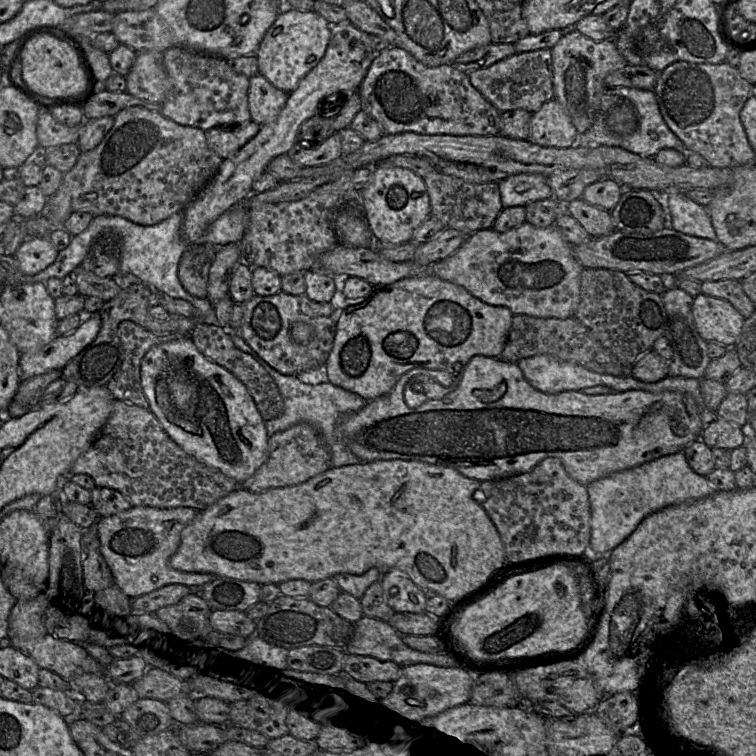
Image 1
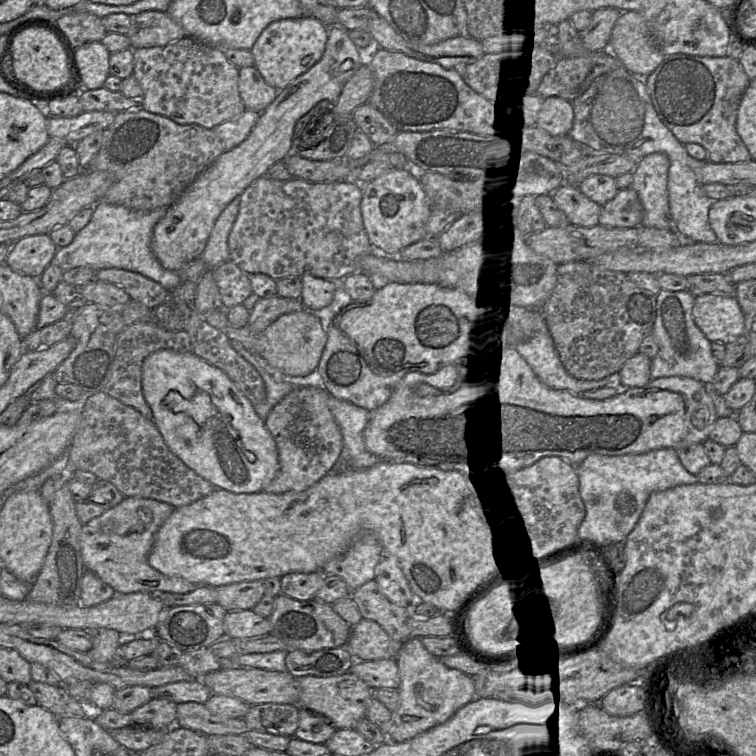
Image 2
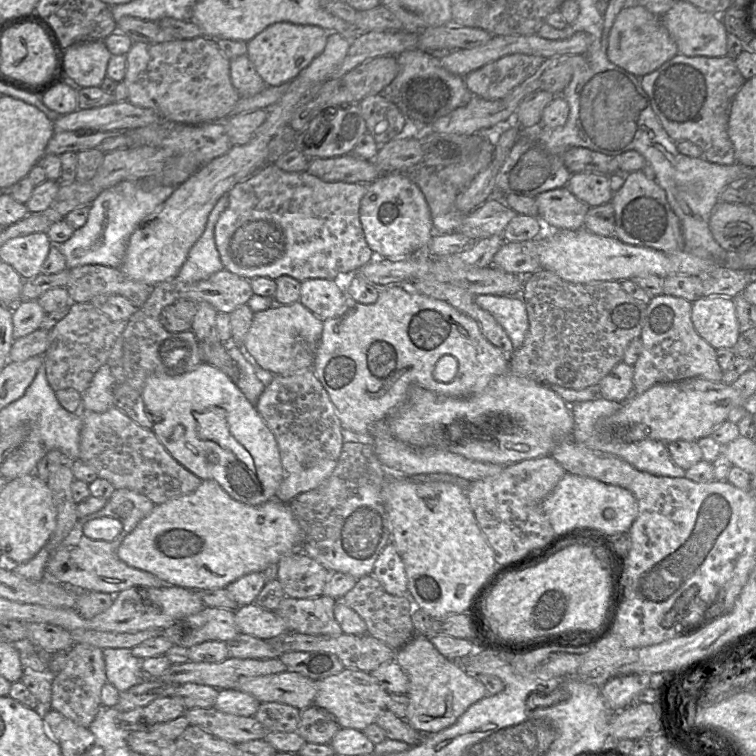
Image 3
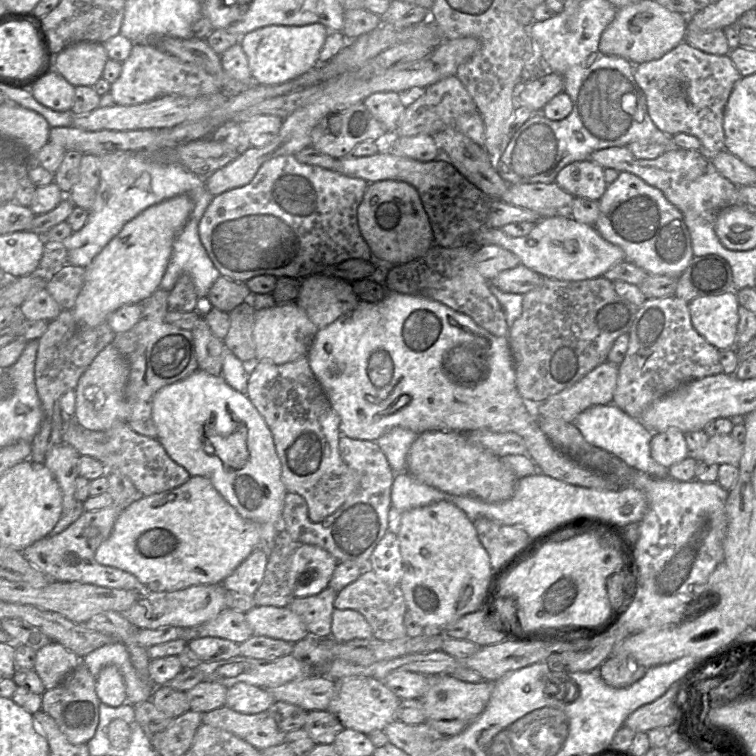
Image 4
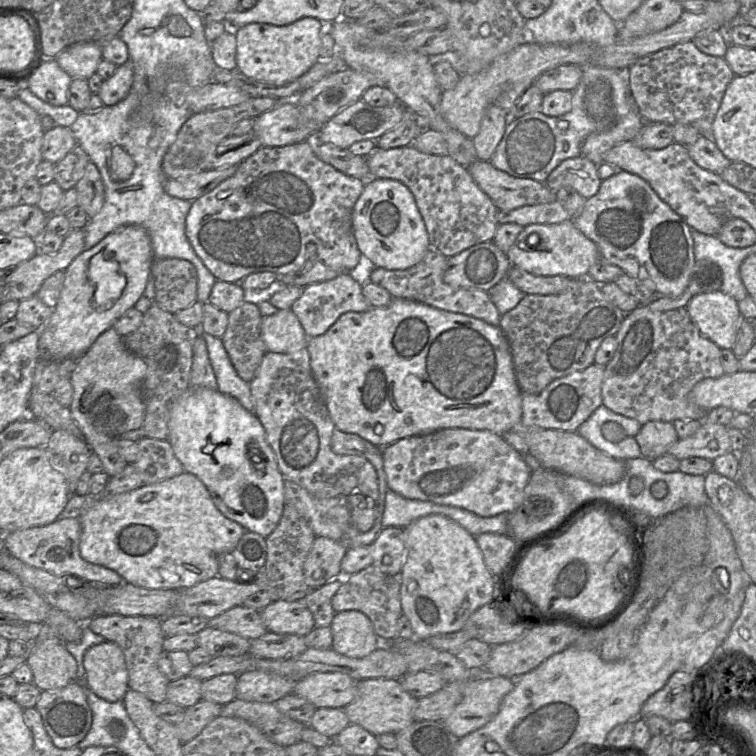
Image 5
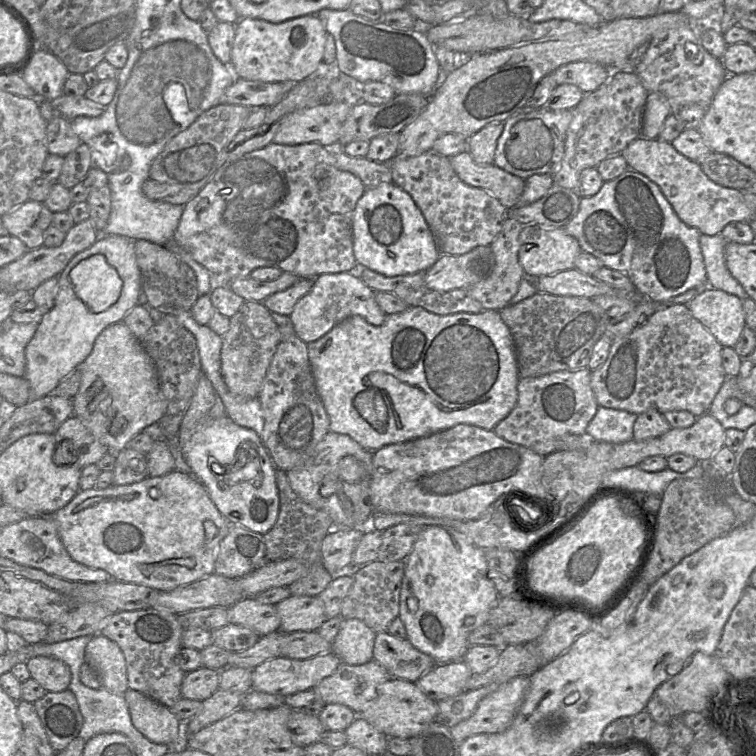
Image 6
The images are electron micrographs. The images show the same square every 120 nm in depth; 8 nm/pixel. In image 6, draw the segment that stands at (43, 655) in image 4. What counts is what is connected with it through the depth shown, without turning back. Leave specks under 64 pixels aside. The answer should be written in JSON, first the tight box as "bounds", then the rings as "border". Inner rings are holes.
{"bounds":[26,656,71,692],"border":[[[36,656],[26,661],[30,677],[47,692],[62,692],[68,689],[71,672],[67,664],[54,657]]]}

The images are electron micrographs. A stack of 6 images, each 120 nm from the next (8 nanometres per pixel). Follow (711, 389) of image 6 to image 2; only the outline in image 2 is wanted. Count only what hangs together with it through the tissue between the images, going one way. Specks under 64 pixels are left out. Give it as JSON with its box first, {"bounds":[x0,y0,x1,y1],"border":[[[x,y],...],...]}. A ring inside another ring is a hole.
{"bounds":[651,290,720,384],"border":[[[661,290],[656,297],[656,319],[651,332],[659,347],[657,355],[651,359],[651,380],[664,377],[687,377],[703,384],[713,384],[720,363],[712,355],[711,342],[696,326],[692,309],[695,297],[685,291]]]}

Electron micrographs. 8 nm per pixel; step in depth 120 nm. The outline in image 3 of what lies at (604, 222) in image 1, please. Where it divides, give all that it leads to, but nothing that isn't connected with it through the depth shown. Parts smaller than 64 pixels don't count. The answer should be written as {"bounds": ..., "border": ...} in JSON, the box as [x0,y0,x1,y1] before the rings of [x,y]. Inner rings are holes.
{"bounds":[535,187,590,230],"border":[[[566,187],[543,192],[535,197],[538,208],[537,219],[552,230],[578,230],[584,227],[585,215],[590,208],[578,200]]]}

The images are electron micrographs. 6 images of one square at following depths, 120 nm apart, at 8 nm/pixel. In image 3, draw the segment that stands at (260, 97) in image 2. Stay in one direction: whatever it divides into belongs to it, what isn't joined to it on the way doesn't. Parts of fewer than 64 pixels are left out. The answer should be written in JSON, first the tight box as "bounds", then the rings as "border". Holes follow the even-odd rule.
{"bounds":[229,55,267,97],"border":[[[247,55],[237,56],[229,60],[231,82],[240,97],[254,96],[267,86]]]}

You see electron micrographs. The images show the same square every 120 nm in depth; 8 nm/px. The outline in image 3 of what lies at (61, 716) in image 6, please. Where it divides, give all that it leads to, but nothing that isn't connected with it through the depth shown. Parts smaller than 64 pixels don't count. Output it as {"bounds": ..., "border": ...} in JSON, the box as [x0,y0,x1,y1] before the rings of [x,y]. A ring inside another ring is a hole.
{"bounds":[49,644,108,728],"border":[[[74,644],[68,650],[65,667],[51,676],[52,698],[49,708],[74,723],[89,728],[101,706],[101,690],[108,682],[103,649],[86,644]]]}

